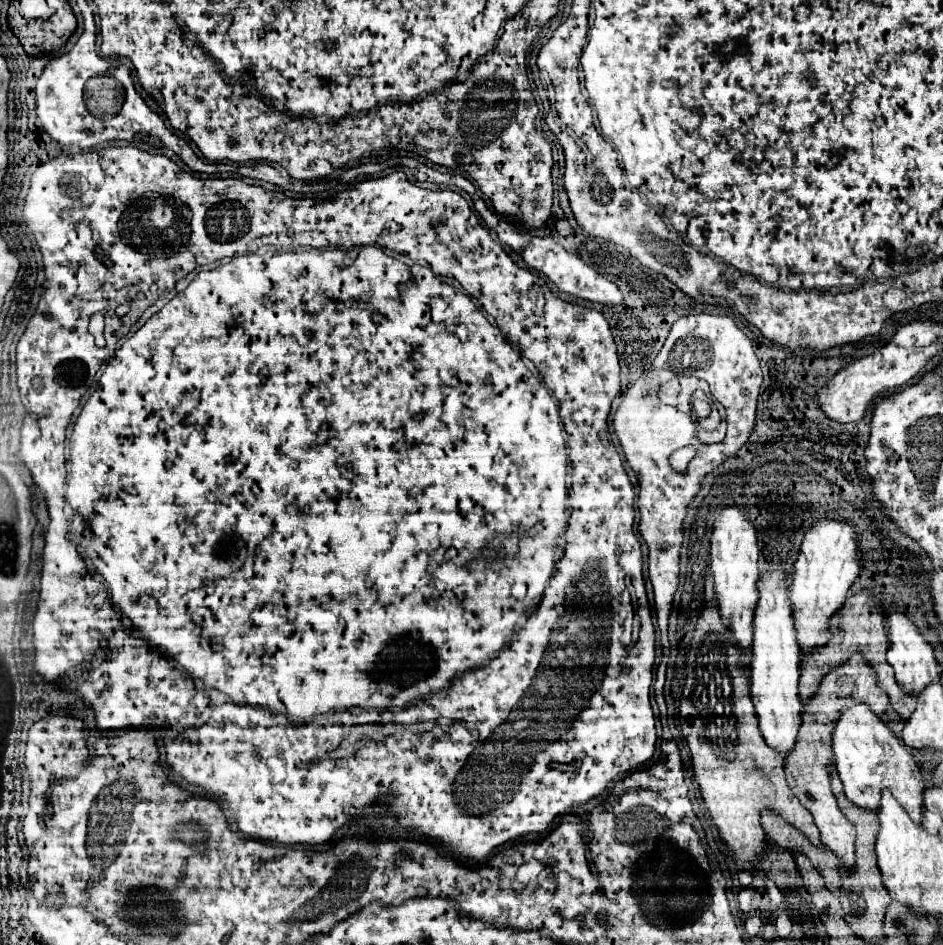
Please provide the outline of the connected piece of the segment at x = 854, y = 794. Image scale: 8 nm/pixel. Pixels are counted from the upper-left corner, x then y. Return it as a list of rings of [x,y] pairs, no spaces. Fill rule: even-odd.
[[[865,703],[849,707],[849,711],[845,711],[837,721],[833,731],[833,753],[837,759],[837,773],[845,785],[845,795],[849,801],[853,801],[857,807],[877,813],[881,807],[881,791],[889,789],[897,803],[909,813],[909,817],[921,825],[925,791],[923,775],[909,749],[877,715],[869,711],[869,707],[865,707]]]

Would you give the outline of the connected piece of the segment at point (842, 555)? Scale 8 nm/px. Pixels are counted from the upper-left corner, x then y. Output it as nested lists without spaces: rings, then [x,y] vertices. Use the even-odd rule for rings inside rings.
[[[833,519],[815,521],[813,527],[805,533],[791,585],[791,609],[801,655],[829,645],[829,619],[843,607],[859,571],[859,545],[853,527],[845,521]]]

